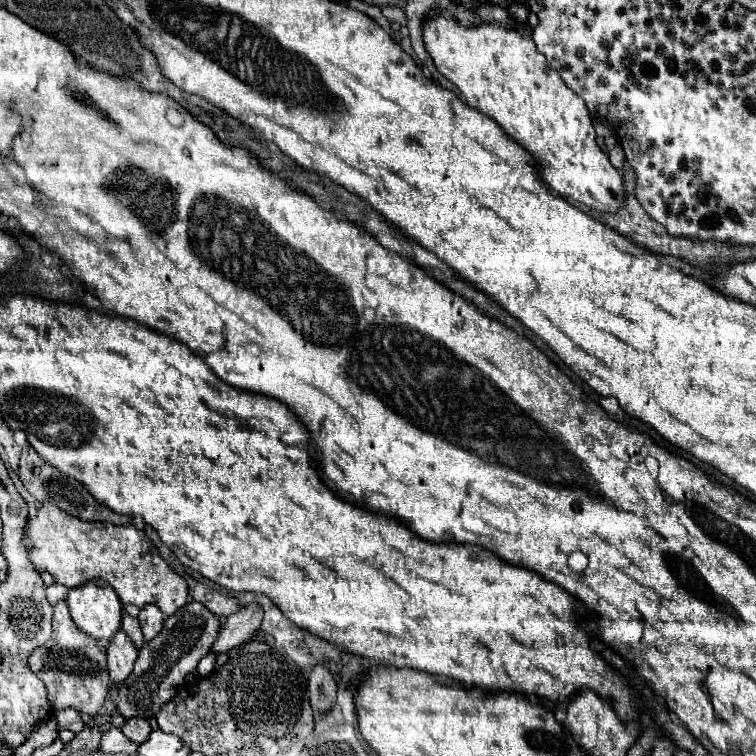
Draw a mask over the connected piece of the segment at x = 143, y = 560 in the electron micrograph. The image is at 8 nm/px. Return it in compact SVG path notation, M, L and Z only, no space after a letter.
M46 502L38 508L38 516L30 518L26 526L28 542L32 544L32 550L28 552L28 558L38 570L46 570L54 576L56 582L76 588L80 584L86 584L90 580L106 580L118 594L118 598L124 604L134 604L138 608L144 608L148 604L156 604L166 616L172 616L178 608L182 608L188 602L188 582L178 576L158 554L158 550L150 550L150 540L144 532L136 530L136 526L116 526L106 522L84 522L78 520L66 512L62 512L58 506Z

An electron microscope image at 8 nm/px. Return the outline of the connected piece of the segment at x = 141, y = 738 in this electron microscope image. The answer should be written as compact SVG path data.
M130 718L130 720L126 720L126 724L122 726L122 732L124 732L132 742L142 744L142 742L146 742L146 738L150 736L152 728L150 728L148 720L144 720L144 718Z

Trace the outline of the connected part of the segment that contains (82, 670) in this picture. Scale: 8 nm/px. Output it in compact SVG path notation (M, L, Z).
M66 604L54 606L50 644L52 644L50 648L36 650L32 654L34 664L30 664L30 670L34 670L34 674L40 676L40 662L46 662L44 684L50 694L50 704L54 706L54 710L74 708L88 716L96 716L106 700L106 690L110 684L108 666L106 666L106 648L76 628Z

